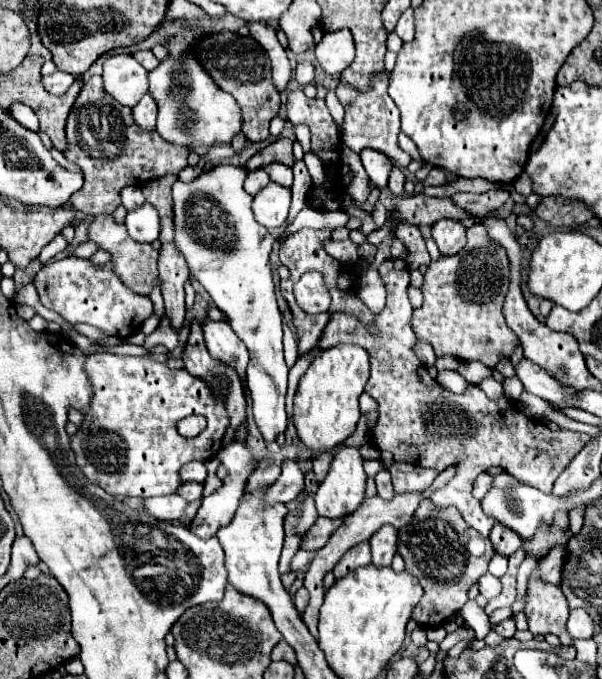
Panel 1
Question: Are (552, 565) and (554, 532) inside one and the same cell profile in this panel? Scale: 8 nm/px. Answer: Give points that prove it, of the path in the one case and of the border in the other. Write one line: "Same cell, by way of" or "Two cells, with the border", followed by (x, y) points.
Two cells, with the border (539, 562), (545, 559), (545, 557), (555, 547), (565, 546)

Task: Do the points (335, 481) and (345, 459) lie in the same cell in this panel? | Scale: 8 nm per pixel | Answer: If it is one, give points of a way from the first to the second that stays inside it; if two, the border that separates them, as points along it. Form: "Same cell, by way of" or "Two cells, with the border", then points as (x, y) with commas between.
Same cell, by way of (342, 470)

